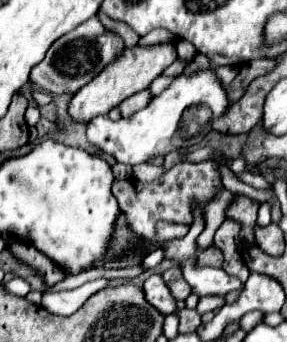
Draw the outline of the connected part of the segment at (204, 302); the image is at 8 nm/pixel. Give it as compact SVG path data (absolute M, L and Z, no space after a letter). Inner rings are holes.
M200 297L196 311L200 315L204 315L206 311L214 311L214 309L218 309L222 305L224 305L224 297Z

